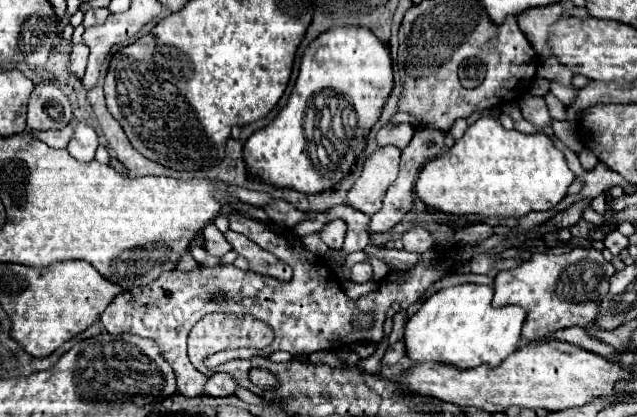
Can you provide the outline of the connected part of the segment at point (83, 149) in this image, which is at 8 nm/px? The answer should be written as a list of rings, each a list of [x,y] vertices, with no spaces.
[[[83,121],[75,123],[73,137],[67,143],[67,151],[77,159],[77,161],[91,161],[95,157],[95,149],[99,145],[97,133],[93,127],[89,127]]]

